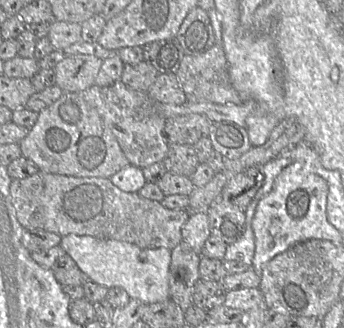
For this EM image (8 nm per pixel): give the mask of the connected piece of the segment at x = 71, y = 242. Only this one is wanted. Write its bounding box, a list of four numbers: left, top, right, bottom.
[59,234,171,304]

